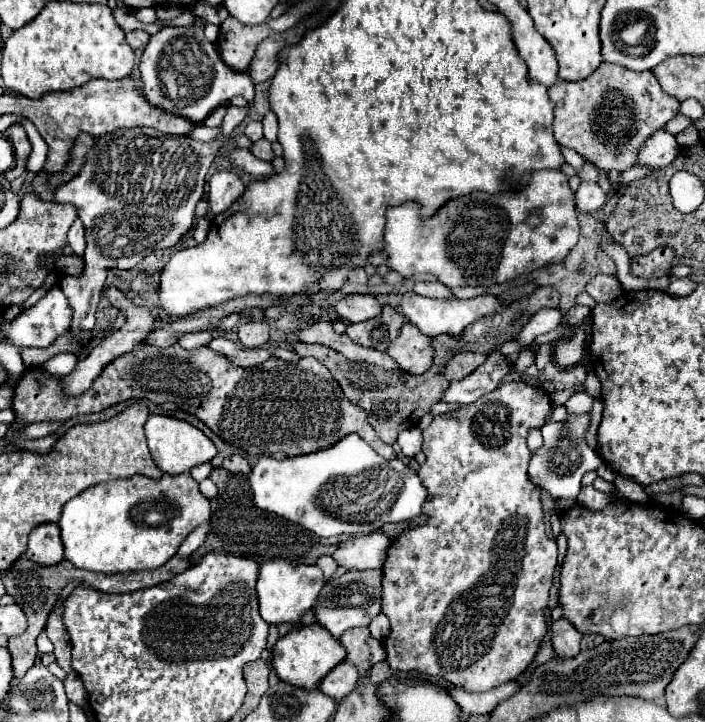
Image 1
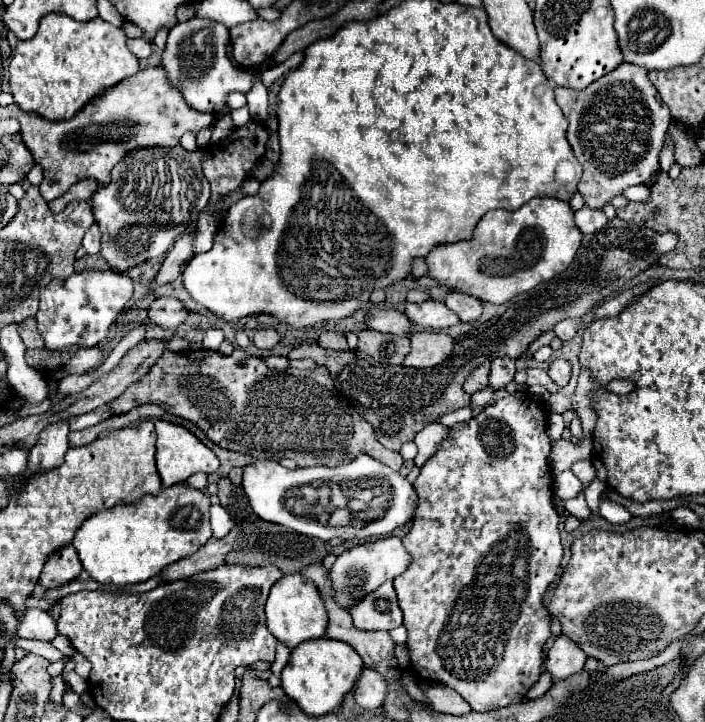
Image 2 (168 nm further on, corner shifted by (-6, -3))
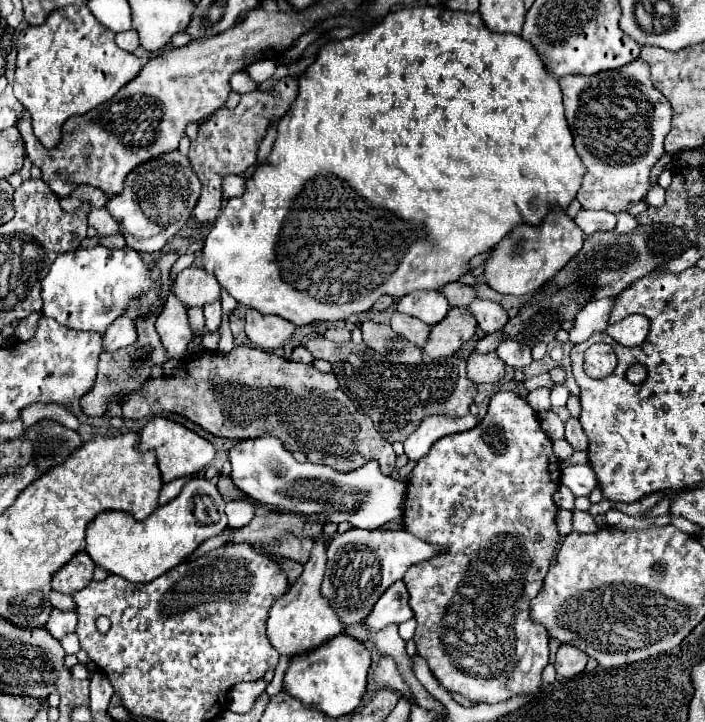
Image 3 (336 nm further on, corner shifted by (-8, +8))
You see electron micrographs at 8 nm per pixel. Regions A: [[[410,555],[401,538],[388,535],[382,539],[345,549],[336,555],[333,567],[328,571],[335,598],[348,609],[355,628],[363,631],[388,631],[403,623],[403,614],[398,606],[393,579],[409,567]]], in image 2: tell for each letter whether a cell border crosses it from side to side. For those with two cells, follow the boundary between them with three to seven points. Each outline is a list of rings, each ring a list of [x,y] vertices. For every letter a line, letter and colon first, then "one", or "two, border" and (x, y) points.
A: two, border (392, 580), (387, 579), (380, 583), (347, 608)

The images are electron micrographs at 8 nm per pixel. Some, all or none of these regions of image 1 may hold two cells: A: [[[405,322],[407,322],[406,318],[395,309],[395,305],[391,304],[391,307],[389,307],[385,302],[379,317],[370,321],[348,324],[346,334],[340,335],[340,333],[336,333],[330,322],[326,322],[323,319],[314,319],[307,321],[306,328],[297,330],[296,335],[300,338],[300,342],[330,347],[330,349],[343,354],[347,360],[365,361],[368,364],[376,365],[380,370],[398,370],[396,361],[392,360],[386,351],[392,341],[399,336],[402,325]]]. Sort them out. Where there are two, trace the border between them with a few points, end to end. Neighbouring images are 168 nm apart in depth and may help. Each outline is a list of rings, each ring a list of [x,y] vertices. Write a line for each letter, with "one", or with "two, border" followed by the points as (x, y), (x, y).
A: two, border (346, 333), (354, 342), (362, 346), (376, 348), (385, 352)

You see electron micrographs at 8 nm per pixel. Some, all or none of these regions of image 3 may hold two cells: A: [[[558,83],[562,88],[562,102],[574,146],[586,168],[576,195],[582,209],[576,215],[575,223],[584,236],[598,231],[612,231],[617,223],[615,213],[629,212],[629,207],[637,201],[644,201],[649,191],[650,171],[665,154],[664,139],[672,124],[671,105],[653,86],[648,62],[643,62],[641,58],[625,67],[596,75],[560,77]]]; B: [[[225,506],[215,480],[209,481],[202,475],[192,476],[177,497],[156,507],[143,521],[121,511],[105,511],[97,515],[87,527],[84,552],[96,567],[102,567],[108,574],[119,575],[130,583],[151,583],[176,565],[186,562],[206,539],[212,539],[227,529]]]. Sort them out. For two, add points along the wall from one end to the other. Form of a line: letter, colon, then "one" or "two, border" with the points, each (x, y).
A: two, border (582, 208), (602, 209), (614, 214)
B: one

